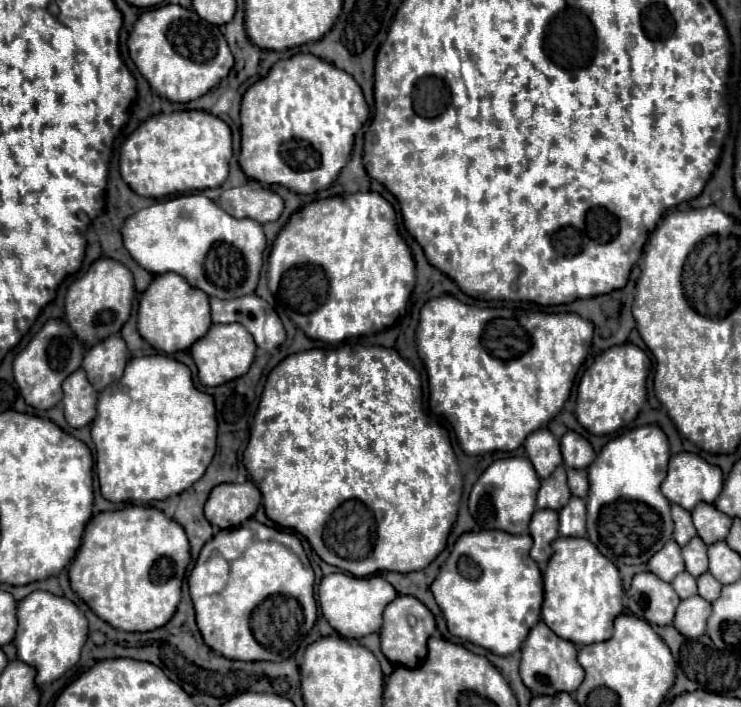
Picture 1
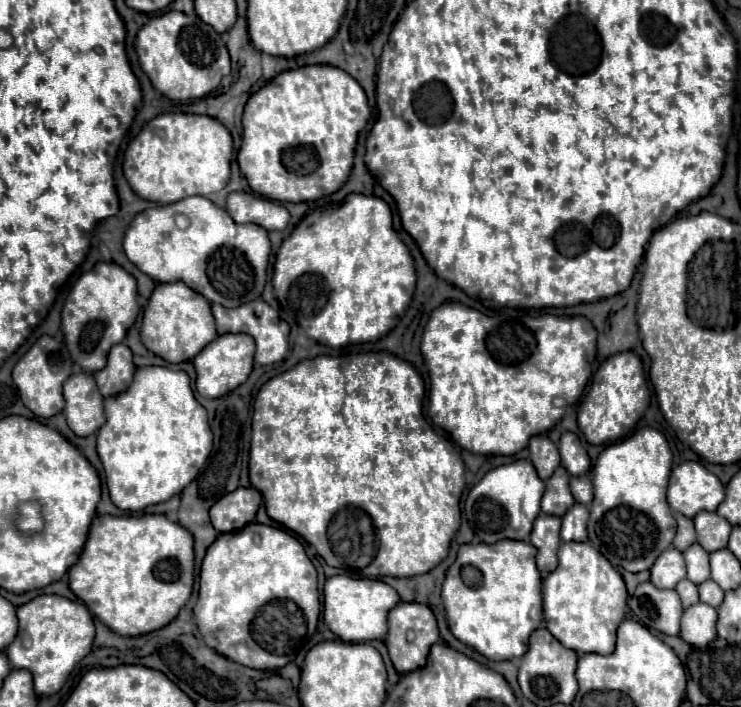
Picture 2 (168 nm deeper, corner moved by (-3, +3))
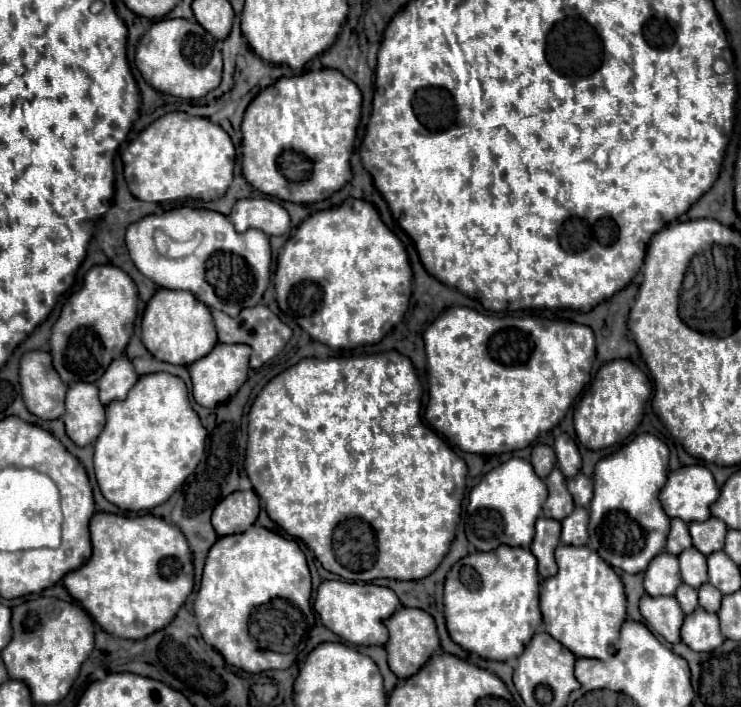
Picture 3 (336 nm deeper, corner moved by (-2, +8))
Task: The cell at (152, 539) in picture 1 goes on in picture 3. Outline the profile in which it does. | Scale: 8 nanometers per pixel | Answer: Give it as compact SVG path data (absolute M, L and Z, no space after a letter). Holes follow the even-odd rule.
M96 513L92 519L90 519L90 535L92 535L92 557L82 565L78 567L76 571L70 571L66 577L64 577L64 585L68 589L68 593L82 603L82 607L86 609L86 613L90 613L94 617L94 621L110 635L114 637L122 637L122 639L142 639L142 637L148 637L150 633L158 631L158 629L164 629L178 613L178 609L182 607L182 603L186 601L186 597L192 593L192 587L194 587L194 567L192 567L192 553L190 553L190 547L186 543L186 537L182 535L182 531L172 525L172 523L166 523L162 517L154 517L154 515L142 515L142 517L118 517L118 515L110 515L110 513Z

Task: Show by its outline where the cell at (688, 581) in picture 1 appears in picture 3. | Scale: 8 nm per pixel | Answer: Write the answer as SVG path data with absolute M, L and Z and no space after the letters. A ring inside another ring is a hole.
M682 583L678 589L676 589L676 599L682 607L684 613L692 613L696 607L698 607L698 593L694 587Z

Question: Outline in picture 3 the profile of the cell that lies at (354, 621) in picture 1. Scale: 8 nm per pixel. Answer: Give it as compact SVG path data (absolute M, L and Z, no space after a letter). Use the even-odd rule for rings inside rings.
M342 579L322 581L314 599L314 609L318 611L322 625L354 645L384 645L388 641L384 621L398 609L398 605L400 601L396 593L388 587L374 583L350 583Z

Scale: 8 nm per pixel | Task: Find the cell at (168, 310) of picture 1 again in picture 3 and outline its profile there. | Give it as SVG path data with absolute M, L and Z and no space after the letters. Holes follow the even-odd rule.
M158 289L148 301L142 317L142 343L156 359L172 365L190 365L198 357L210 353L216 341L216 327L210 309L190 291Z

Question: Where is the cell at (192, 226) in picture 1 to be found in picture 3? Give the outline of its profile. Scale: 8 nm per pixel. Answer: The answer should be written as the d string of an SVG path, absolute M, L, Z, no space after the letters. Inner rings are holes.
M178 207L161 214L146 215L128 225L126 247L130 259L142 275L152 279L158 287L192 291L202 303L222 309L236 317L242 309L260 303L270 281L270 241L260 229L246 229L238 233L230 219L206 207ZM164 231L174 241L190 241L198 233L198 245L192 255L182 259L168 259L154 247L154 233Z

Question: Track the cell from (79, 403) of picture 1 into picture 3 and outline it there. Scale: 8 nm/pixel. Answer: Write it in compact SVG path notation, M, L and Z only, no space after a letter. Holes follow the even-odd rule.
M84 381L70 385L66 393L66 413L62 419L68 437L76 445L84 447L92 443L106 423L104 407L98 399L98 387Z

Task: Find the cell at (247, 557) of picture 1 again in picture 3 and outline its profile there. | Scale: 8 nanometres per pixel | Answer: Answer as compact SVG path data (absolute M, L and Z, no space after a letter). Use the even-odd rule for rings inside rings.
M254 523L244 533L220 537L210 547L200 591L194 601L194 613L202 639L214 649L218 649L228 665L234 665L248 673L260 673L266 669L286 669L294 663L298 653L296 645L300 643L306 629L314 625L310 597L310 571L298 543Z

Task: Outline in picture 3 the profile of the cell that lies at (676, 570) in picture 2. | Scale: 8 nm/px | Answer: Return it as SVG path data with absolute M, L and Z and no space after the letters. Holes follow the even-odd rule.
M662 551L650 561L644 577L644 589L650 595L674 595L674 589L682 583L678 557Z

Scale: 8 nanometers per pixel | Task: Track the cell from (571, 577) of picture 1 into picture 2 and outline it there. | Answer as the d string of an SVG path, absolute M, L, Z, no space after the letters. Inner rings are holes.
M563 542L559 566L543 580L543 614L547 630L579 654L611 654L615 632L625 618L627 588L621 574L589 542Z

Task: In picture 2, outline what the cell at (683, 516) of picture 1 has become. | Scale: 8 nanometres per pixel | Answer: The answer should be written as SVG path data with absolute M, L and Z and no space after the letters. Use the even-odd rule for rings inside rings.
M675 512L675 520L677 520L677 534L675 534L675 540L673 540L673 546L679 550L679 552L685 552L697 538L695 534L695 526L693 526L693 520L689 520L687 516Z

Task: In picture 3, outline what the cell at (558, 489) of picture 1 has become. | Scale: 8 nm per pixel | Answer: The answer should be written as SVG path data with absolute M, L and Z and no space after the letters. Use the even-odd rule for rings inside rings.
M554 467L550 477L546 477L544 481L548 485L548 499L544 503L544 515L556 521L562 521L562 517L566 517L566 513L572 513L574 509L572 497L566 489L566 477L562 475L558 467Z

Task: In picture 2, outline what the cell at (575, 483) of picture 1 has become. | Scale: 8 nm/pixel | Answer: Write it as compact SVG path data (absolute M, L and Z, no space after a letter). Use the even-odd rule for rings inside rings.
M579 476L579 478L571 478L569 482L571 486L571 494L575 498L575 502L583 502L583 504L589 504L591 498L593 498L593 486L591 486L591 478L589 476Z

